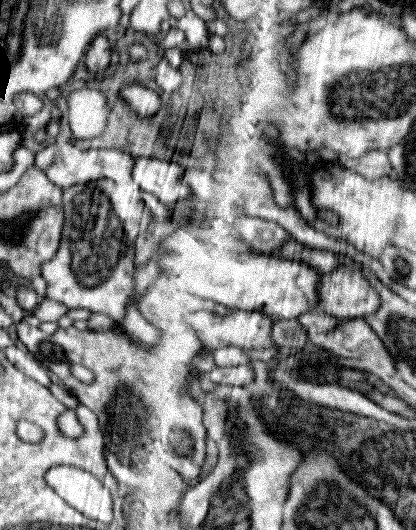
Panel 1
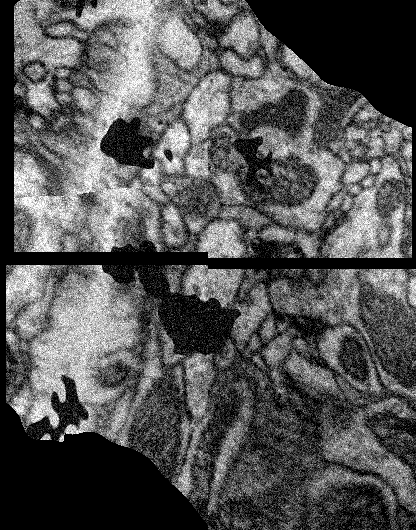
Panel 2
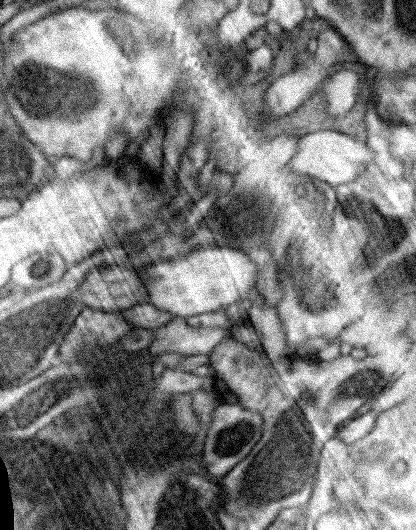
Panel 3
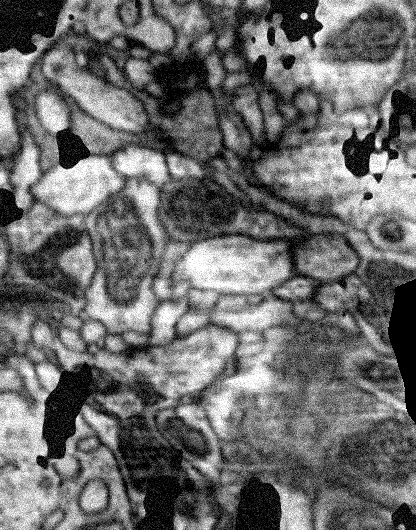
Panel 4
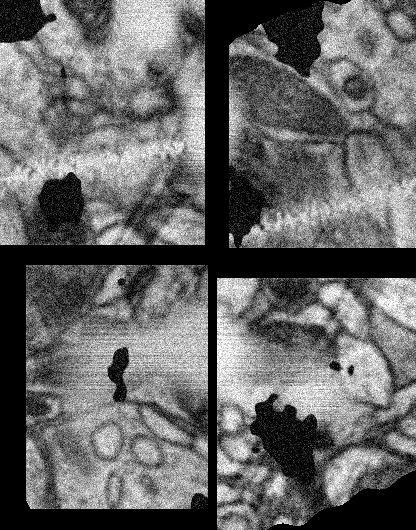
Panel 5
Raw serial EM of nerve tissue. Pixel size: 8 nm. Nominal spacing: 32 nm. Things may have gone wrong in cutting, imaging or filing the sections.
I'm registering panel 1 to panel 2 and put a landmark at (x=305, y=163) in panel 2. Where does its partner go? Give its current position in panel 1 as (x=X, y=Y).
(x=69, y=260)

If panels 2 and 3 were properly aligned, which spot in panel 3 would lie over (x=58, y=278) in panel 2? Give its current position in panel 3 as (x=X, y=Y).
(x=103, y=163)

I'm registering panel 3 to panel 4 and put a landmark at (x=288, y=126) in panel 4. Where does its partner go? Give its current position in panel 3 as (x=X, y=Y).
(x=138, y=160)

